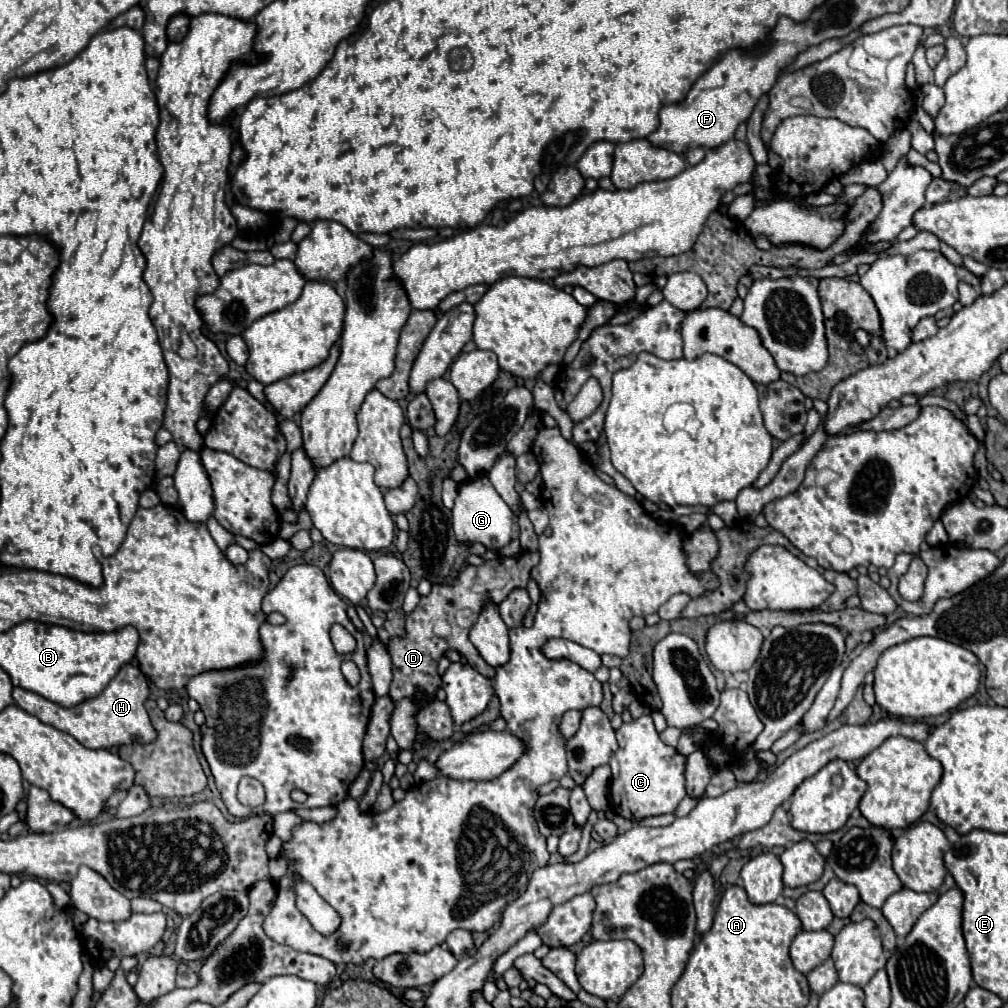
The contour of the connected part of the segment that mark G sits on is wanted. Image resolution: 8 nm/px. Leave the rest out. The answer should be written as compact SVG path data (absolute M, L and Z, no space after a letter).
M487 476L467 480L459 486L459 494L457 494L455 506L453 506L453 530L461 544L481 542L487 550L501 550L511 540L519 538L517 516L503 502L503 498L495 492L495 488Z

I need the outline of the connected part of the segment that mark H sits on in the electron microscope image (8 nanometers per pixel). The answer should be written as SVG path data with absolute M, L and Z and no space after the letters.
M131 664L123 666L119 674L109 682L109 686L99 696L79 704L77 708L61 708L35 692L13 688L13 700L19 708L37 716L43 724L51 724L57 730L71 734L77 742L81 742L83 746L91 750L99 750L99 748L109 750L109 748L119 748L119 746L133 744L133 742L141 742L141 744L155 742L157 730L153 728L149 714L145 710L147 696L149 696L147 678L139 668Z

